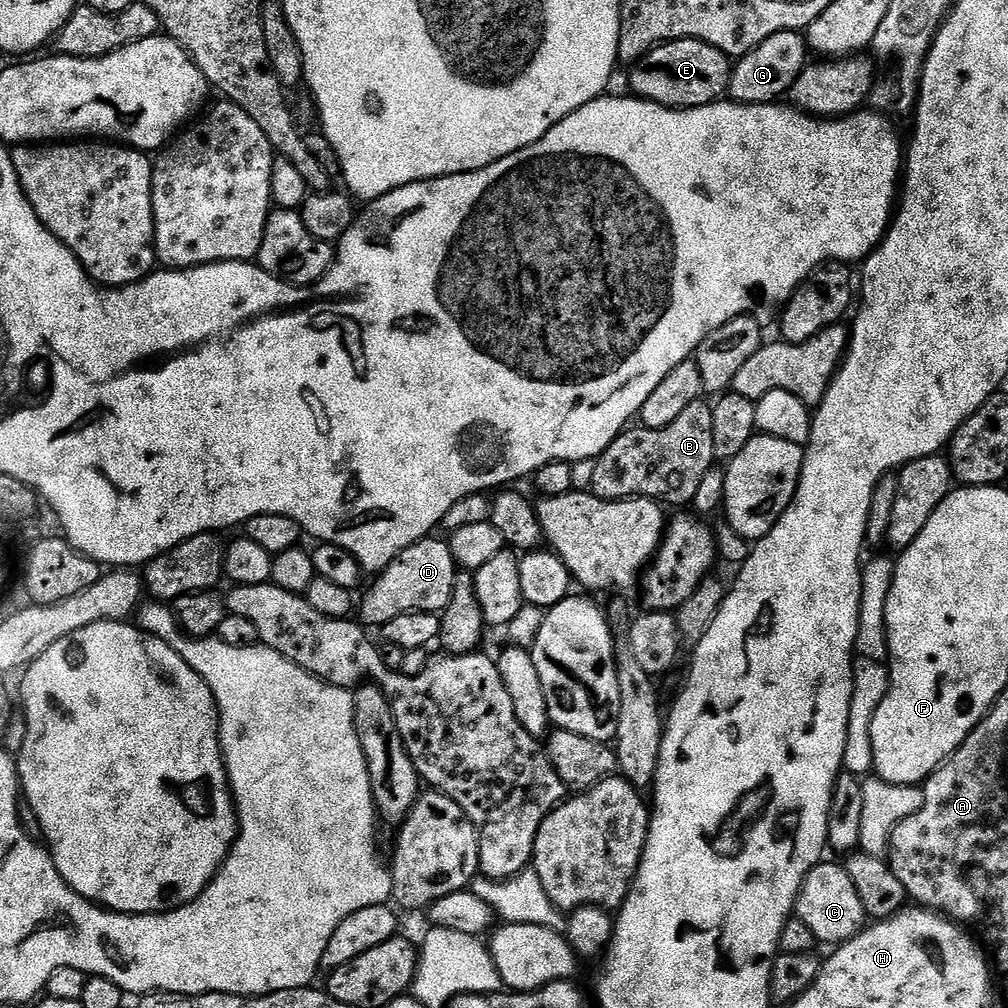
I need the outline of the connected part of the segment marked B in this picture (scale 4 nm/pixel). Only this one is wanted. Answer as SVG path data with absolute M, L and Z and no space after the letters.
M701 398L690 402L674 422L665 428L632 426L607 450L597 456L592 468L592 495L603 500L643 498L661 505L691 505L702 478L717 463L714 454L714 414L712 404Z

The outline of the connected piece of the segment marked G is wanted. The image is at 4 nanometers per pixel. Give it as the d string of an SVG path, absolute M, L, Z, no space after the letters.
M779 32L735 61L727 95L738 104L770 104L787 97L809 63L808 41L800 32Z

